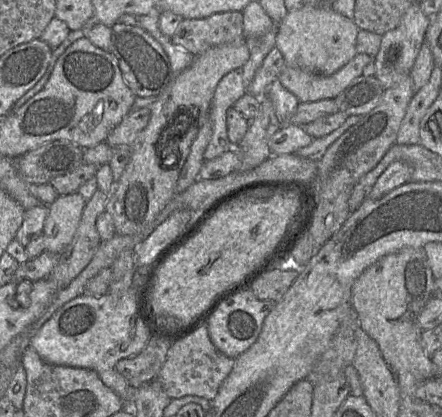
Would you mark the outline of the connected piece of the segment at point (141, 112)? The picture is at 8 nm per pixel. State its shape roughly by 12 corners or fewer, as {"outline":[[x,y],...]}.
{"outline":[[149,107],[131,110],[109,133],[111,147],[131,146],[147,126]]}

